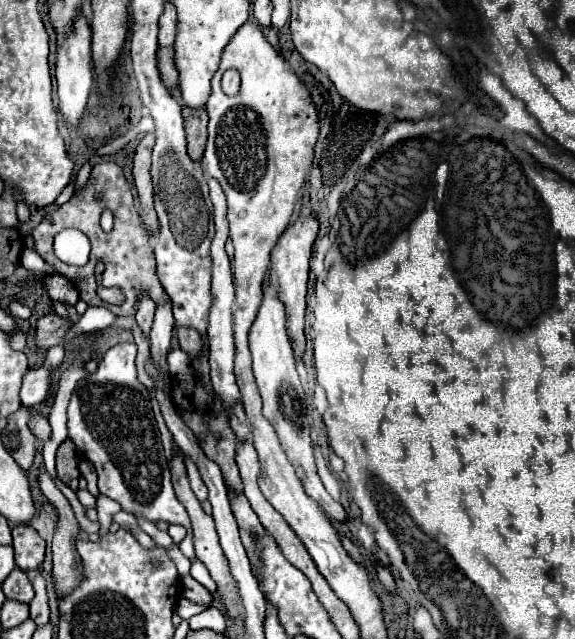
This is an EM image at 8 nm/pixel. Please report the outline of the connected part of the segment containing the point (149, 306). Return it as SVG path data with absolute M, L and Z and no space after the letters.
M141 297L139 301L139 309L137 309L137 325L141 327L143 333L149 333L151 331L151 325L153 325L153 317L155 317L155 303L149 299L149 297Z

